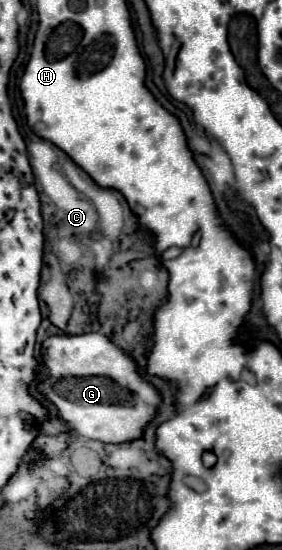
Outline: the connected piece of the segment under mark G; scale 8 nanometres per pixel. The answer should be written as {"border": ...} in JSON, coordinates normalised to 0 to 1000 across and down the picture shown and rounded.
{"border":[[[316,604],[280,611],[245,611],[245,607],[174,611],[145,625],[145,647],[152,647],[152,665],[174,673],[174,680],[160,691],[131,698],[131,709],[152,716],[152,724],[174,735],[202,742],[202,753],[238,771],[245,789],[273,796],[309,796],[309,800],[429,807],[429,804],[493,796],[500,782],[550,756],[550,745],[571,731],[557,709],[493,684],[486,662],[472,658],[472,651],[457,651],[429,633],[415,633],[365,607]]]}

